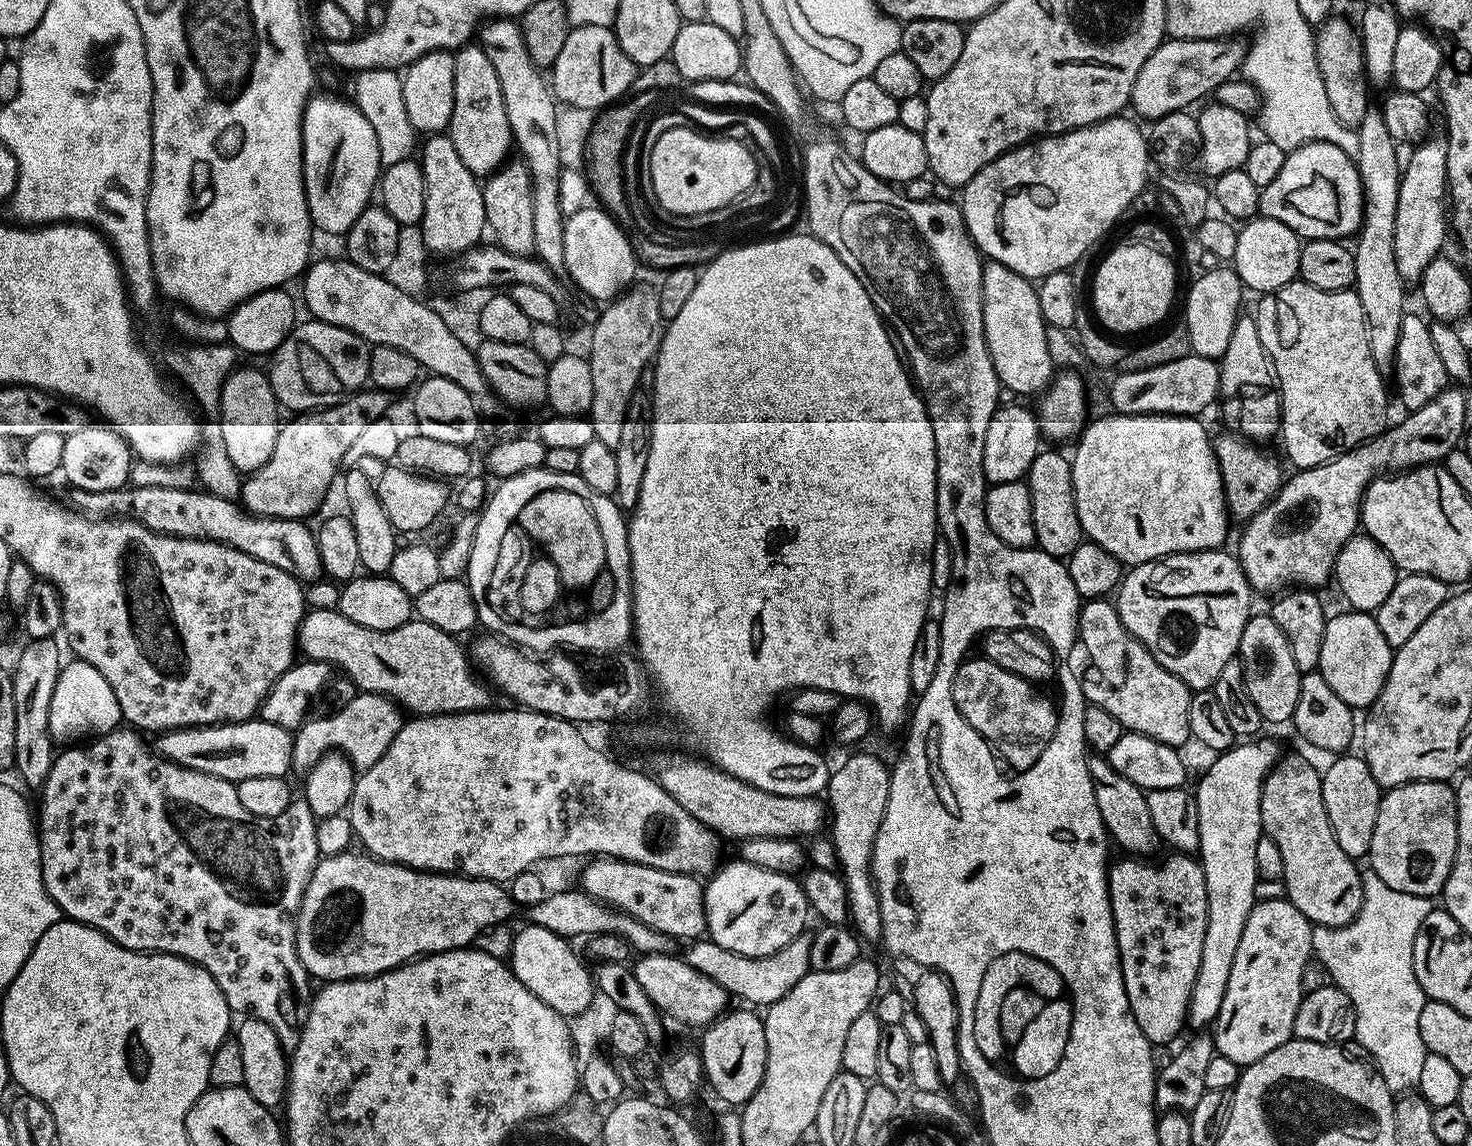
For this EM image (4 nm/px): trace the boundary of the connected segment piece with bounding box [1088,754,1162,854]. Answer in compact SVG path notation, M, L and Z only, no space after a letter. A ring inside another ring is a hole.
M1092 754L1088 758L1088 769L1094 786L1094 802L1098 802L1098 814L1102 814L1104 829L1111 843L1120 848L1128 848L1132 854L1148 854L1151 848L1161 847L1160 835L1154 830L1154 818L1150 818L1150 806L1146 806L1144 789L1134 786L1112 769L1107 755Z

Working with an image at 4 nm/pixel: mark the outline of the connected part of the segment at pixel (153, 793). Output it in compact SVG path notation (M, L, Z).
M121 726L115 732L107 732L105 736L97 736L91 742L84 742L79 746L65 747L53 755L50 774L46 774L46 782L38 789L40 796L38 835L42 858L42 882L46 886L48 897L60 907L61 913L67 919L77 920L96 928L126 950L165 952L202 966L202 970L210 973L214 982L218 982L218 990L226 994L226 1002L233 1010L245 1008L248 1011L245 1013L251 1019L266 1022L266 1026L270 1026L270 1030L278 1034L285 1053L295 1053L302 1038L302 1030L306 1026L308 1008L314 995L313 981L308 975L306 966L302 966L298 958L296 915L306 886L312 877L312 871L322 856L316 837L317 816L311 812L305 799L296 798L290 807L282 810L282 814L278 814L278 818L258 818L258 814L250 814L250 810L246 810L242 802L238 802L238 790L233 781L223 780L214 774L183 768L181 764L170 762L153 751L149 745L148 749L144 745L143 738L145 739L139 731Z

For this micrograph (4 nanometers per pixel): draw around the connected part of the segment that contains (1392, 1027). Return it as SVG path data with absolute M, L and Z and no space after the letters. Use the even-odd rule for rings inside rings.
M1371 870L1361 871L1360 881L1364 883L1364 905L1356 919L1337 928L1313 927L1312 951L1330 972L1333 985L1341 988L1354 1006L1355 1043L1366 1049L1393 1094L1408 1094L1416 1088L1422 1074L1422 1062L1426 1062L1428 1053L1422 1042L1422 1034L1418 1034L1418 1017L1422 1015L1426 997L1414 974L1414 938L1422 922L1426 922L1426 914L1433 912L1434 904L1427 896L1402 894L1402 890L1386 886L1386 882L1382 882L1382 878Z

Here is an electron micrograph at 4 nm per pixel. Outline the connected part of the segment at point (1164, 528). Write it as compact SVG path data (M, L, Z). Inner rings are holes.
M1107 414L1101 420L1093 419L1085 427L1075 441L1076 453L1071 453L1072 481L1074 482L1074 498L1078 506L1078 518L1082 522L1082 530L1085 537L1091 543L1102 546L1114 558L1118 558L1125 566L1145 564L1151 560L1163 560L1166 556L1172 556L1176 552L1206 552L1216 550L1228 536L1228 524L1230 517L1228 508L1224 505L1224 487L1222 486L1222 474L1218 470L1216 455L1212 449L1213 441L1208 440L1208 432L1199 423L1199 419L1190 416L1121 416L1119 414Z

